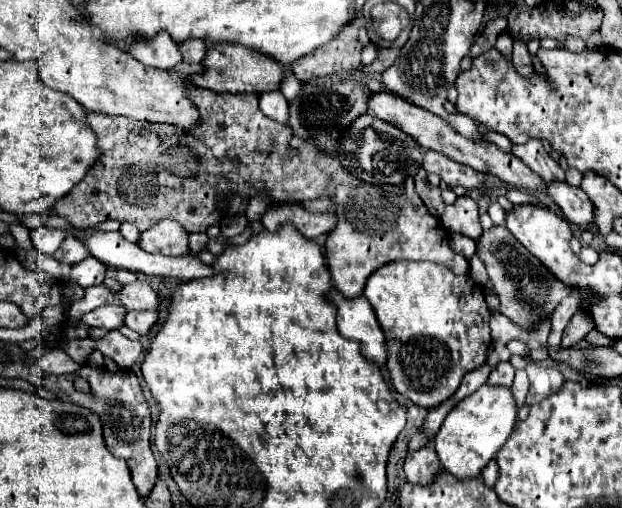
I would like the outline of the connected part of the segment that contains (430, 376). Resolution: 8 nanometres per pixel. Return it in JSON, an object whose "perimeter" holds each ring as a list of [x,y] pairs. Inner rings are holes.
{"perimeter":[[[394,261],[388,263],[368,279],[364,297],[370,301],[380,327],[388,343],[388,373],[392,385],[400,395],[410,399],[414,405],[434,409],[454,395],[462,377],[478,369],[486,361],[490,339],[490,309],[484,301],[484,291],[468,275],[454,275],[442,265],[428,261]]]}

